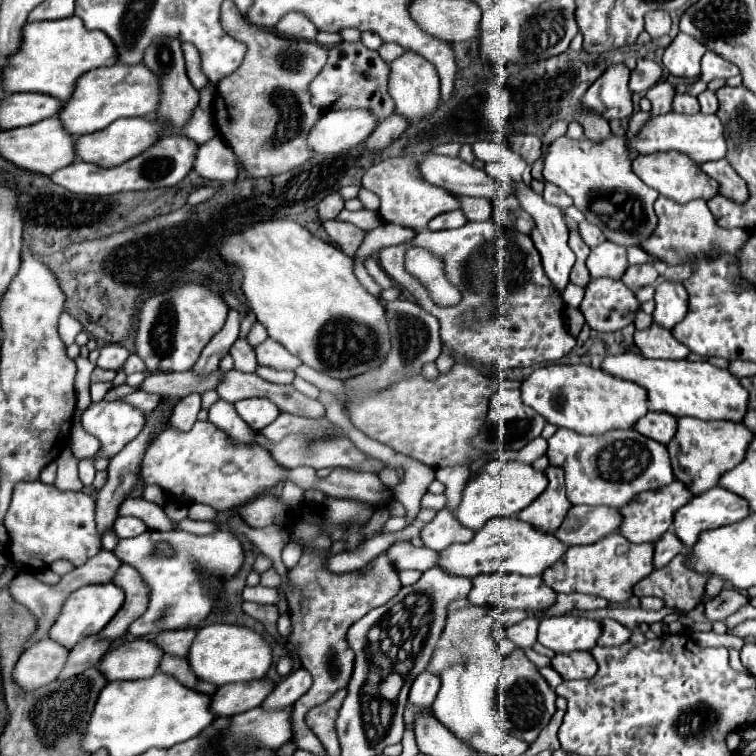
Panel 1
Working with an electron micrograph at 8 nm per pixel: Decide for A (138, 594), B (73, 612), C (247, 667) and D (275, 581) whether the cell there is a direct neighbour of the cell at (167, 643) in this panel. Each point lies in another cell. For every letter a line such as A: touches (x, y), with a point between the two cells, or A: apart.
A: apart
B: apart
C: touches (190, 643)
D: apart

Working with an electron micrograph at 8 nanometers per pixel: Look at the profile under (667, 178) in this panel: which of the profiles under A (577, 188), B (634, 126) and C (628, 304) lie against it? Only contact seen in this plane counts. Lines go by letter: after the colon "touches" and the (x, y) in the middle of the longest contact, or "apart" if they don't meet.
A: touches (641, 178)
B: apart
C: apart

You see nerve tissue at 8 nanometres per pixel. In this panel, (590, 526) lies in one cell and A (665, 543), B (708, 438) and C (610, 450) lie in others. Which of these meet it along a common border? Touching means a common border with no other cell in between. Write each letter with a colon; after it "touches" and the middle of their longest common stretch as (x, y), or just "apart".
A: apart
B: apart
C: touches (596, 505)

